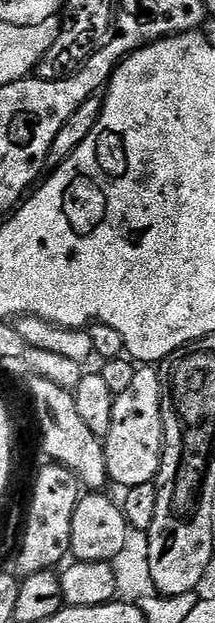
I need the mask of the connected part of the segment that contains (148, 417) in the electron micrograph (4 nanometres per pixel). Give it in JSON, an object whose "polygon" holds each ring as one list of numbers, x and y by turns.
{"polygon":[[153,365,135,369,132,384,114,396,112,424,104,439,106,472,111,483,129,488,154,482,162,466,162,376]]}

